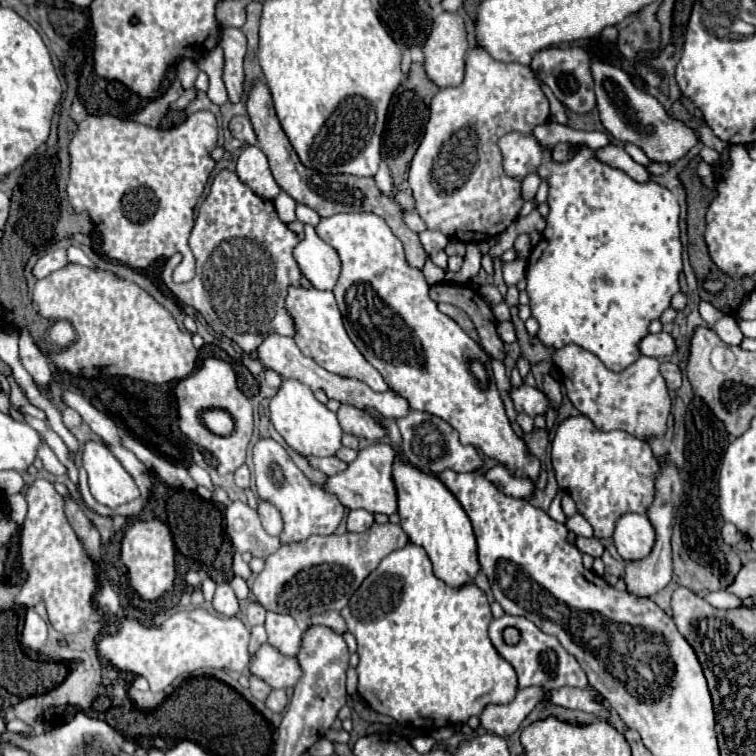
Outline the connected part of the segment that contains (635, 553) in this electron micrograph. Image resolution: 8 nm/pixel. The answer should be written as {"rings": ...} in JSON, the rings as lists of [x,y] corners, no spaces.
{"rings":[[[626,513],[618,519],[612,539],[622,559],[636,561],[648,557],[656,543],[656,531],[644,515]]]}

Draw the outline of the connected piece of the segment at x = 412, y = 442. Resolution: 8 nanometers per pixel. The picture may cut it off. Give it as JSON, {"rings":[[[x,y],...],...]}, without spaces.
{"rings":[[[410,411],[406,417],[396,419],[396,425],[402,435],[402,451],[408,461],[420,469],[440,473],[444,469],[452,471],[476,471],[482,465],[478,451],[472,445],[462,445],[458,441],[458,433],[440,417],[434,417],[424,411]]]}

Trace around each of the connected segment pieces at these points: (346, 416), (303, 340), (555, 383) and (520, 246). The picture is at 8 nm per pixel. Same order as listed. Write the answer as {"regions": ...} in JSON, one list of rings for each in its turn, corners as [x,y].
{"regions":[[[[340,405],[336,415],[338,415],[338,423],[344,433],[366,437],[370,441],[380,441],[382,437],[386,437],[384,425],[372,413],[366,413],[350,405]]],[[[290,287],[288,297],[286,297],[286,309],[290,311],[290,315],[296,321],[296,337],[294,339],[296,339],[298,347],[302,349],[304,355],[312,357],[316,363],[320,363],[324,369],[328,369],[332,373],[352,377],[352,379],[360,379],[370,389],[380,391],[380,393],[388,391],[388,385],[384,383],[382,375],[362,357],[362,353],[350,341],[332,291],[320,291],[314,287],[312,289]]],[[[544,375],[542,379],[542,385],[544,385],[544,393],[548,399],[554,401],[554,405],[558,407],[560,401],[562,401],[562,391],[560,391],[560,381],[554,379],[552,375]]],[[[528,233],[518,235],[514,247],[516,247],[516,251],[518,251],[518,257],[520,257],[520,259],[526,259],[526,257],[530,255],[530,235],[528,235]]]]}

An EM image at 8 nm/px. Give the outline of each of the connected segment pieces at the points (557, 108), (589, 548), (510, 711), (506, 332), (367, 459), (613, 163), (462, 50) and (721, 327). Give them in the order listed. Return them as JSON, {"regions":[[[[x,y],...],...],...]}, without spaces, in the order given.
{"regions":[[[[539,80],[540,85],[542,85],[542,90],[544,91],[546,97],[548,97],[550,103],[550,120],[562,125],[567,126],[567,114],[564,105],[554,96],[550,88]]],[[[576,537],[576,539],[574,539],[574,545],[578,547],[580,553],[588,553],[588,555],[592,555],[592,557],[600,557],[602,551],[604,551],[604,545],[602,545],[596,537],[590,537],[590,539],[586,539],[586,537]]],[[[540,685],[520,689],[512,703],[488,705],[480,715],[480,725],[488,731],[494,731],[500,737],[508,737],[520,727],[524,717],[542,701],[544,693],[544,687]]],[[[502,321],[502,323],[498,325],[498,335],[500,335],[500,339],[502,339],[504,343],[514,343],[514,341],[516,341],[516,333],[514,333],[512,321]]],[[[388,443],[368,445],[366,449],[362,449],[358,453],[356,461],[352,461],[346,471],[342,471],[334,477],[328,477],[328,481],[324,483],[324,489],[330,493],[336,493],[338,499],[342,501],[342,505],[348,509],[366,509],[370,513],[392,515],[398,509],[396,483],[392,479],[392,467],[398,457],[402,457],[402,451]]],[[[616,145],[600,147],[600,149],[596,151],[596,157],[598,157],[602,163],[610,165],[610,167],[622,169],[624,173],[628,173],[628,175],[630,175],[634,181],[638,181],[638,183],[648,183],[648,181],[650,181],[644,165],[638,165],[622,147],[616,147]]],[[[442,11],[434,23],[432,31],[424,43],[424,55],[426,55],[426,73],[438,87],[456,87],[464,79],[464,65],[466,65],[466,51],[468,51],[468,37],[464,19],[458,13]]],[[[724,315],[716,325],[714,325],[714,331],[718,333],[718,337],[728,343],[728,345],[740,345],[744,335],[740,333],[740,327],[738,323],[730,317],[730,315]]]]}

